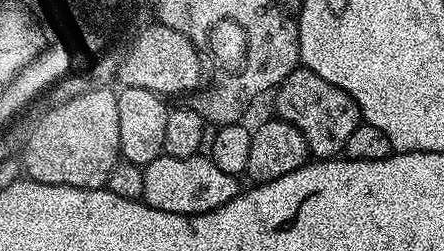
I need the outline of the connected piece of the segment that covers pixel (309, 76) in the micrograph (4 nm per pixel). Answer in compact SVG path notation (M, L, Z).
M297 68L274 91L275 110L278 117L293 124L305 136L307 149L316 159L335 160L343 154L345 140L361 121L359 105L341 88L321 80L312 70Z

